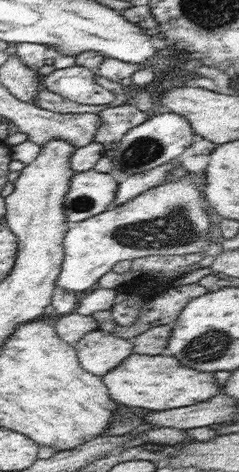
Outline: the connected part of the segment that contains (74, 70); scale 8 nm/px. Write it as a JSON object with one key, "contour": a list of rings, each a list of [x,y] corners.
{"contour":[[[76,64],[54,70],[44,78],[44,85],[73,102],[110,106],[114,94],[97,84],[94,75],[91,69]]]}

